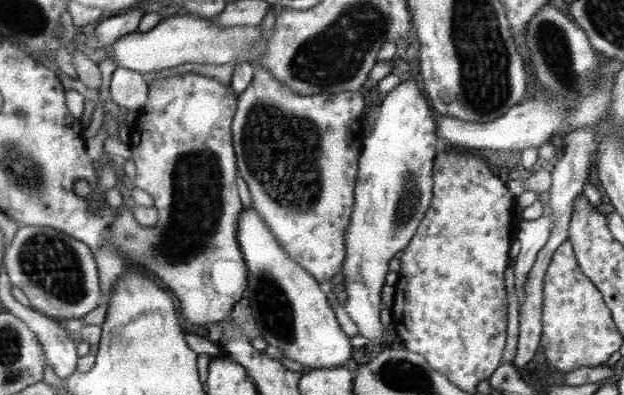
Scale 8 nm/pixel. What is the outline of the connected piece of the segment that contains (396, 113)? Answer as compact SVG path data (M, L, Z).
M414 80L402 81L381 97L370 136L364 136L362 141L354 187L354 208L343 234L345 256L339 273L344 277L344 284L340 284L346 296L342 303L344 311L348 312L348 316L358 327L359 334L368 339L384 339L386 326L380 320L380 304L383 304L381 293L386 284L385 278L390 272L389 263L399 250L404 250L411 242L432 202L432 167L436 153L441 148L441 141L436 136L436 120L432 117L429 102Z

